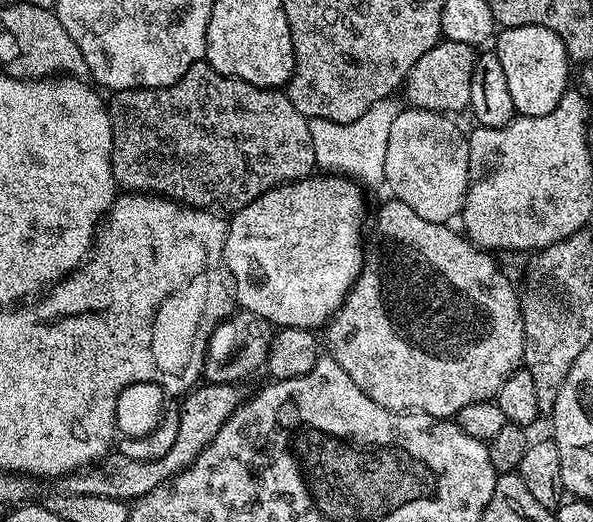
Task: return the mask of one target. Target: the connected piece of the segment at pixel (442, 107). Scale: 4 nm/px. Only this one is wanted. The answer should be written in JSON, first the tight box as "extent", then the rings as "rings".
{"extent":[404,38,476,114],"rings":[[[445,38],[436,44],[429,45],[426,53],[412,66],[406,76],[404,93],[405,103],[412,108],[423,108],[429,112],[455,114],[466,112],[470,102],[470,87],[472,86],[472,70],[476,59],[476,48],[473,44],[452,42]]]}

